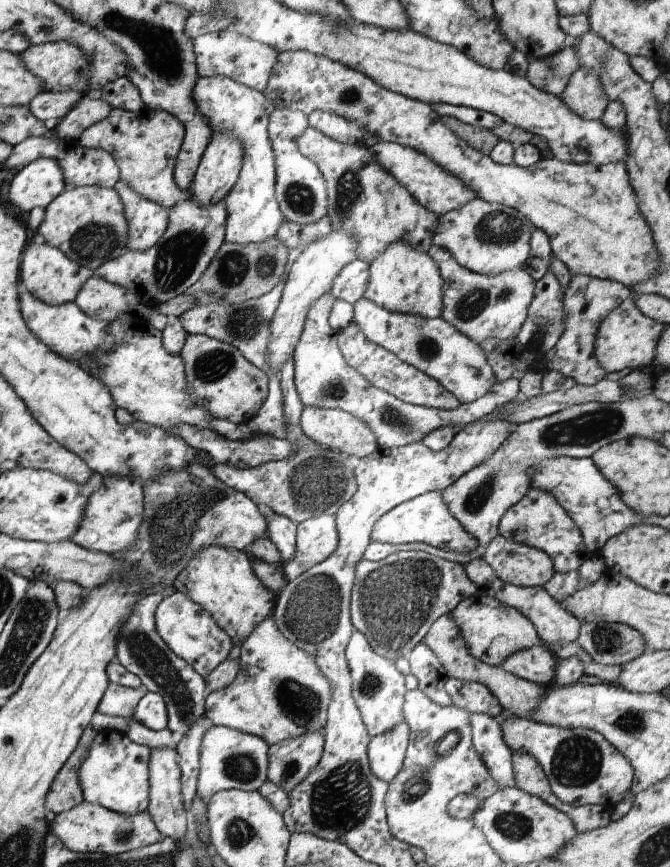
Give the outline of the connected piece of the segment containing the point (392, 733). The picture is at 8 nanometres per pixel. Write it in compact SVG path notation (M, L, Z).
M402 722L393 729L371 737L367 755L372 772L389 783L400 772L409 743L409 726Z

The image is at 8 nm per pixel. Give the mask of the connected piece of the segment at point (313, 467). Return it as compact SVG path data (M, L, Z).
M290 357L279 372L283 398L285 430L283 437L288 439L290 453L286 458L262 463L259 467L240 468L227 463L214 464L212 471L223 483L248 495L258 505L265 504L274 512L287 516L296 524L331 511L349 501L357 491L354 468L346 465L341 451L325 447L308 438L301 429L299 420L304 410L293 381L294 365Z

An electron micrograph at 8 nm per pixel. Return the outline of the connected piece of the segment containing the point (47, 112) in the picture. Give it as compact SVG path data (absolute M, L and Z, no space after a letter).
M67 90L62 92L44 91L38 93L30 101L30 112L43 123L53 125L68 114L76 105L79 105L84 96L84 92L77 90Z

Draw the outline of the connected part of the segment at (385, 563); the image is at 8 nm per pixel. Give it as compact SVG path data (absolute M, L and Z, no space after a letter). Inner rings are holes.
M394 551L391 555L388 555L380 562L367 561L363 558L357 564L355 570L355 585L353 586L350 605L351 621L355 624L356 628L364 634L376 654L395 662L398 658L400 658L400 656L408 656L409 652L412 652L412 649L418 643L422 642L434 622L436 622L442 615L452 613L460 602L476 594L477 589L477 586L468 578L463 565L448 561L436 555L431 555L430 553L426 553L424 551Z

